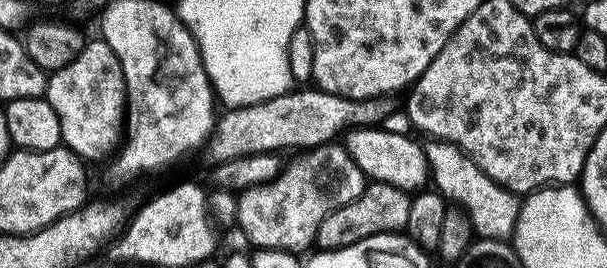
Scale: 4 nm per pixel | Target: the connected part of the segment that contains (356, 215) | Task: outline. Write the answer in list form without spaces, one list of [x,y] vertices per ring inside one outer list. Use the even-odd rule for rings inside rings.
[[[377,182],[367,183],[360,198],[332,210],[324,218],[324,222],[320,222],[320,230],[316,230],[314,244],[321,251],[335,252],[344,246],[352,246],[364,238],[372,238],[376,234],[401,233],[408,222],[411,199],[411,193],[400,190],[396,186]]]

